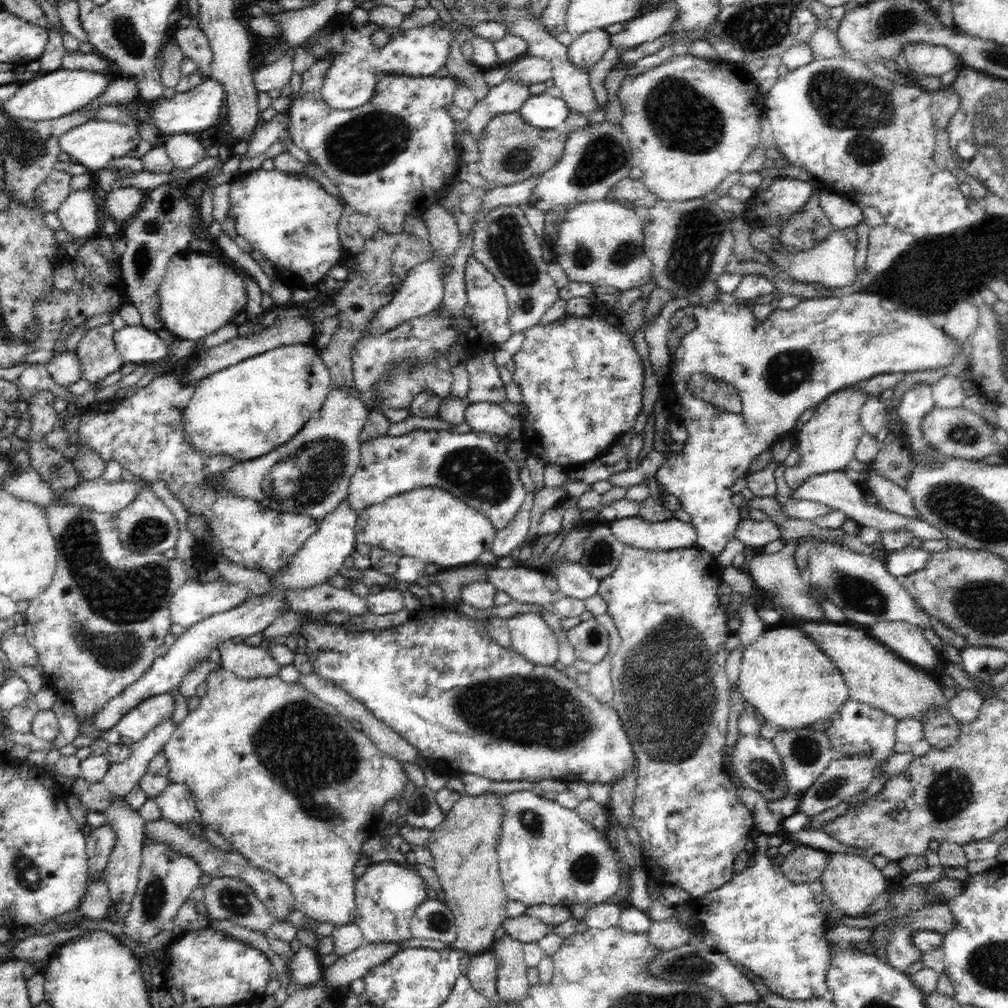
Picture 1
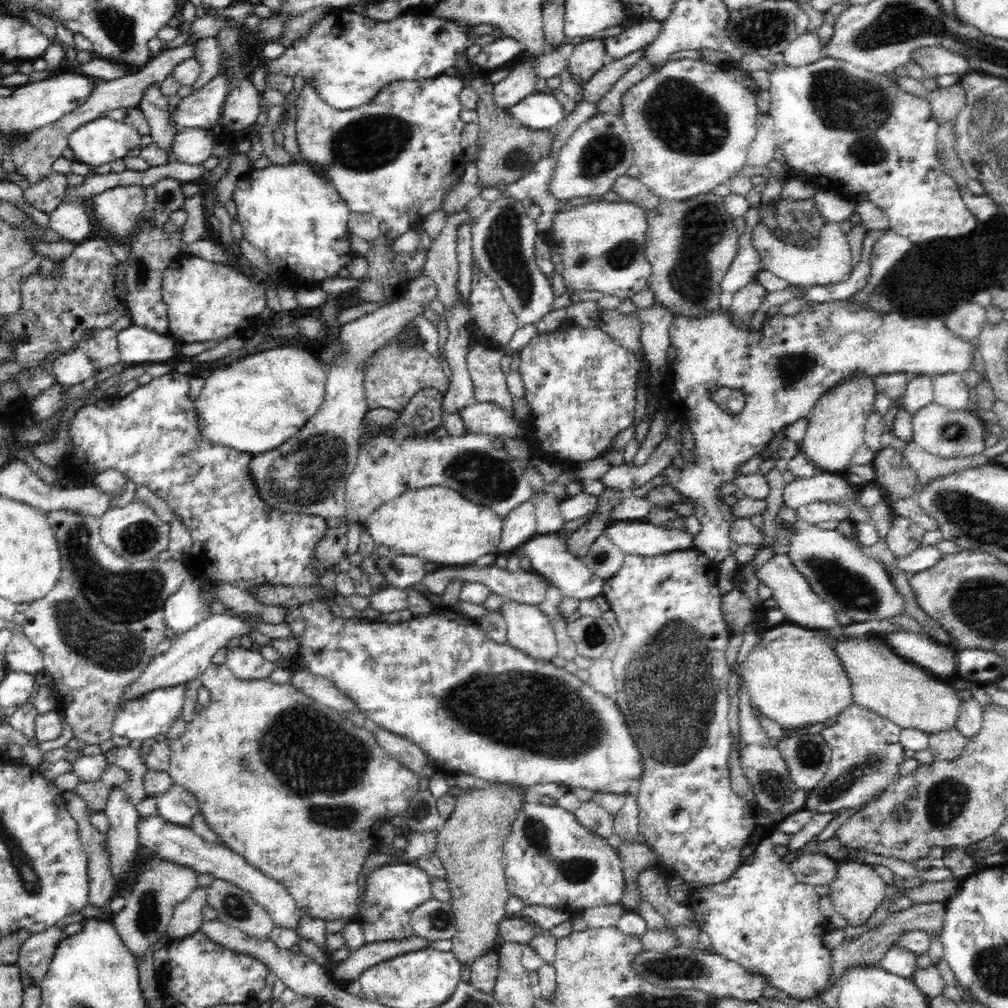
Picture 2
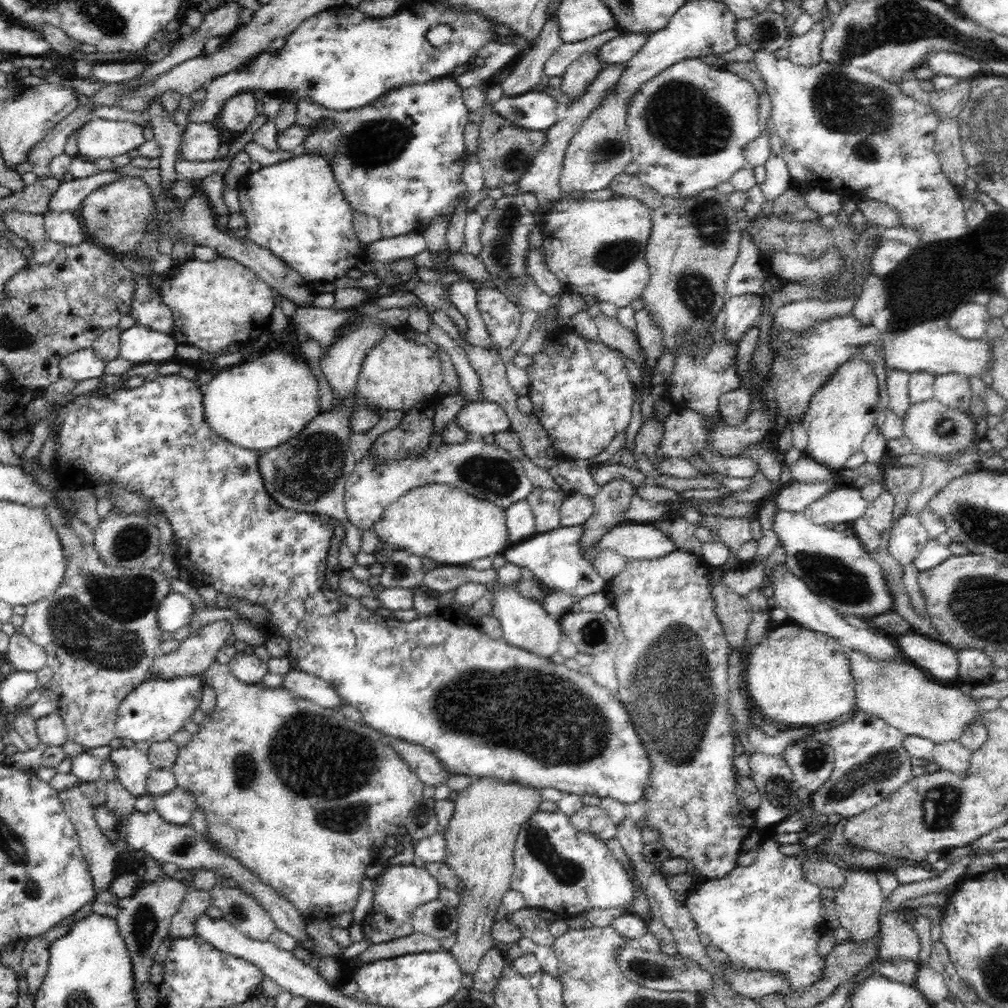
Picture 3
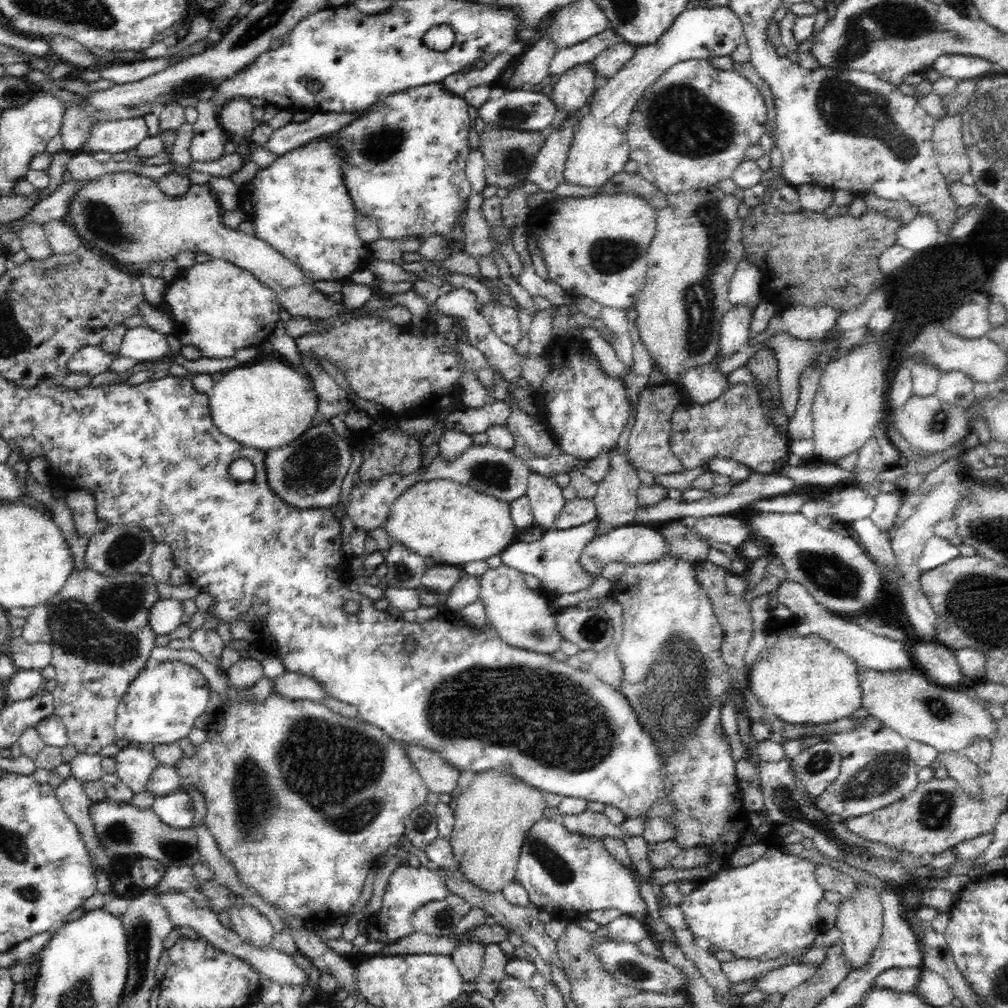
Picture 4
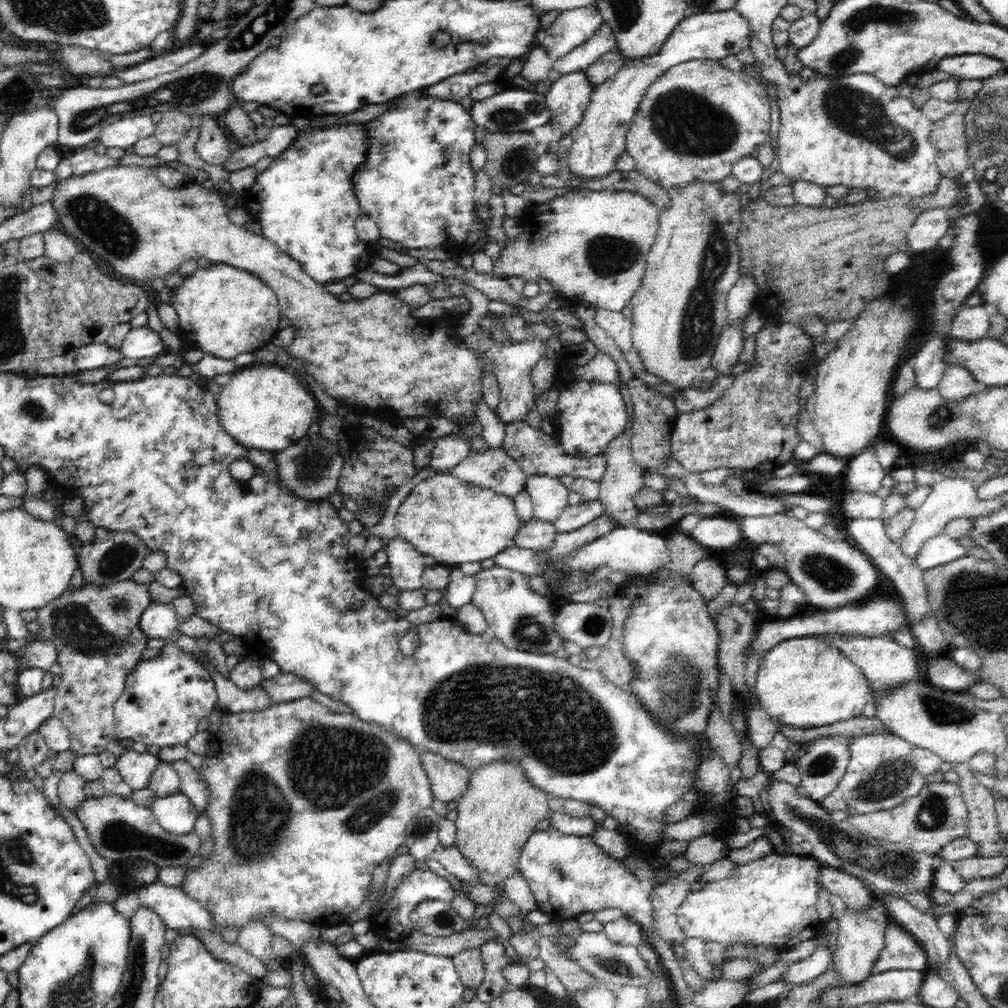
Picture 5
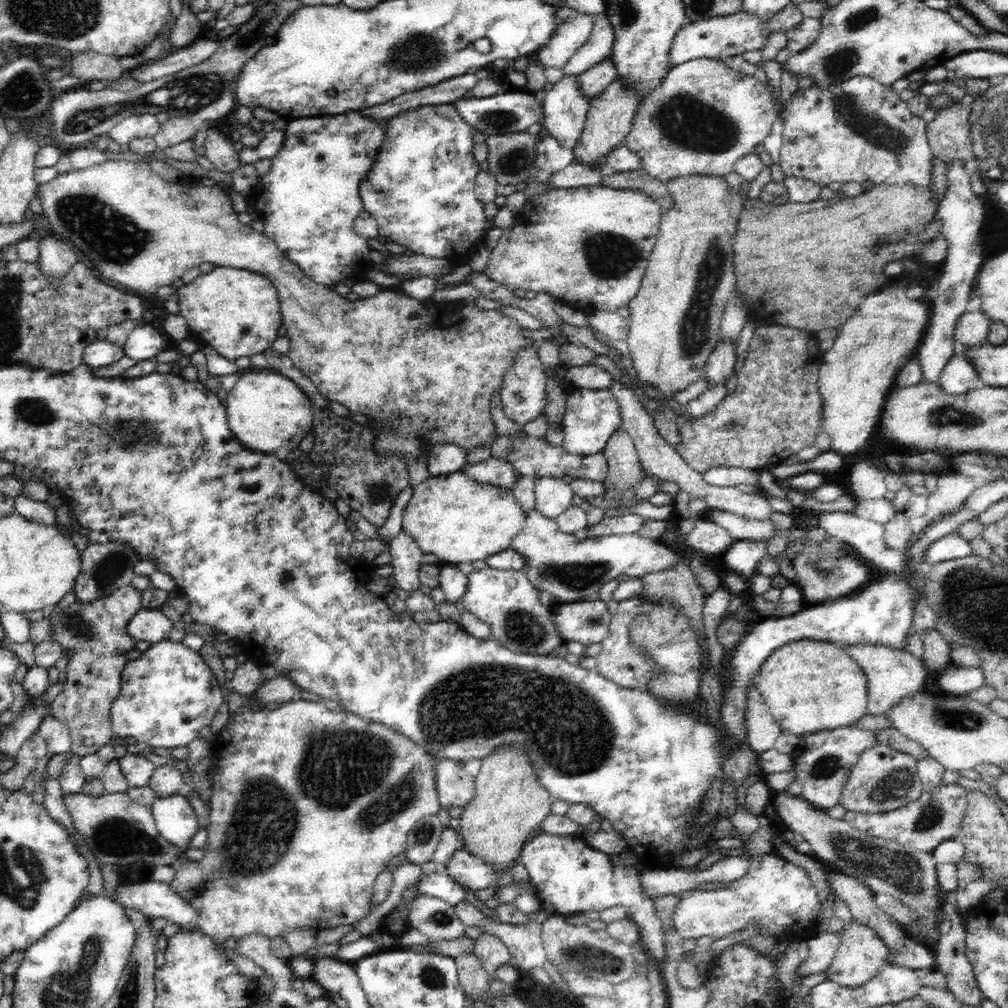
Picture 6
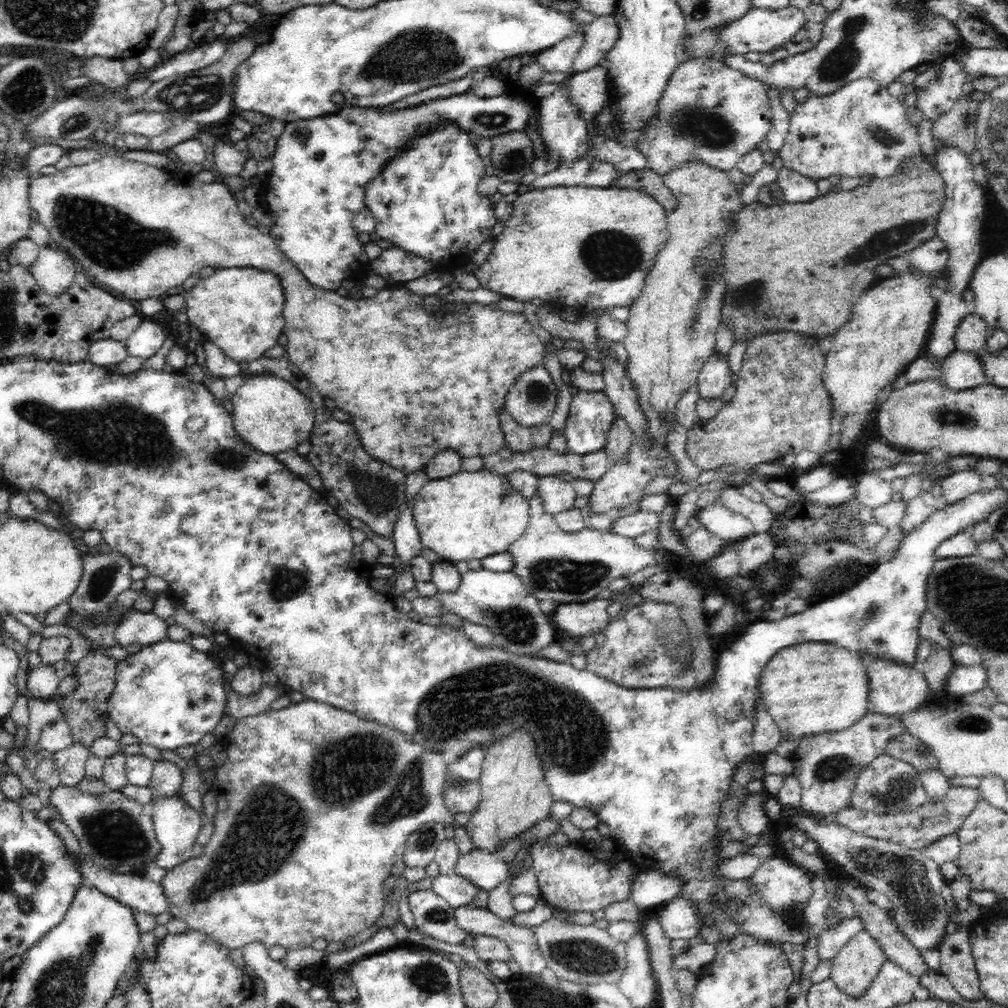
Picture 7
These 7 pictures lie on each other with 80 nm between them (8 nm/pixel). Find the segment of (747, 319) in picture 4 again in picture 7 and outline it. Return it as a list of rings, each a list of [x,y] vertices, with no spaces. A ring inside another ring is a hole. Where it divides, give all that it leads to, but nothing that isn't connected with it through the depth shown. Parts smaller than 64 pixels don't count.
[[[714,352],[701,368],[697,378],[698,397],[704,400],[720,399],[735,378],[730,374],[726,356]]]

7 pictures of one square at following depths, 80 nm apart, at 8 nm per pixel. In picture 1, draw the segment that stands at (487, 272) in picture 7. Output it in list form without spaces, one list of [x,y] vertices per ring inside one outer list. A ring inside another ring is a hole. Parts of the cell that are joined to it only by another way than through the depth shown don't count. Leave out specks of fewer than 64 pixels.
[[[617,201],[582,202],[567,210],[564,222],[560,225],[558,239],[553,246],[554,262],[568,275],[569,282],[588,283],[594,287],[610,286],[619,294],[629,289],[644,286],[651,280],[653,264],[644,254],[644,221],[634,209],[624,207]]]

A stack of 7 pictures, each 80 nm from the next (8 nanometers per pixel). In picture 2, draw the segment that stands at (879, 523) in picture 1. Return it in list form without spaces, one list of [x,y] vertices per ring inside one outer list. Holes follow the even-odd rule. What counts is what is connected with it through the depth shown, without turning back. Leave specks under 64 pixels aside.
[[[820,472],[810,478],[794,479],[783,490],[783,504],[796,510],[810,503],[844,503],[850,511],[850,521],[869,522],[869,508],[859,499],[859,487],[846,477],[846,473]]]

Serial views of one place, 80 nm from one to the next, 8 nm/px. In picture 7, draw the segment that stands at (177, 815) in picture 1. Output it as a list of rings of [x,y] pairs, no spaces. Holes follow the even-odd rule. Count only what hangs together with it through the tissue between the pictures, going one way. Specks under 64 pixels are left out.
[[[178,796],[160,797],[149,805],[156,840],[161,846],[161,851],[155,856],[155,863],[160,868],[172,869],[181,862],[192,858],[192,848],[197,842],[197,836],[204,824],[205,818],[198,810],[191,808]]]

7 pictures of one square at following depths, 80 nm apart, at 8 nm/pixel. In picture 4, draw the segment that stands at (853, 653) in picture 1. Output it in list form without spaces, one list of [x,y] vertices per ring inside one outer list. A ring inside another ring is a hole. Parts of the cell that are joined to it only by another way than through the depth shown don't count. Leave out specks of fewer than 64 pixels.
[[[857,666],[857,675],[860,689],[862,689],[864,709],[904,739],[932,746],[939,754],[966,752],[975,740],[988,739],[992,742],[995,739],[996,723],[987,709],[972,698],[968,698],[964,689],[943,688],[930,682],[918,667],[910,668],[910,670],[876,672],[865,666]]]

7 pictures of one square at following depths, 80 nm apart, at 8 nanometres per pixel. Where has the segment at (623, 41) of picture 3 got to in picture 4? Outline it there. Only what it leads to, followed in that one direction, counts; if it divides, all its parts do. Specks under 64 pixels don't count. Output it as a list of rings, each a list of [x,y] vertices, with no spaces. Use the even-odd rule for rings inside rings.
[[[622,41],[608,46],[604,52],[601,52],[592,63],[592,69],[595,70],[599,81],[610,78],[622,69],[626,62],[634,56],[636,48],[634,44]]]

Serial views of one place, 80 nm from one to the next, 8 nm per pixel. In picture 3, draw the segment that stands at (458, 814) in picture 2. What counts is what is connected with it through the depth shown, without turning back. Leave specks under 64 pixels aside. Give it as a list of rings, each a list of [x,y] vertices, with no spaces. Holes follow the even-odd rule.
[[[476,778],[466,790],[462,790],[454,800],[455,812],[443,832],[446,839],[446,858],[444,862],[456,874],[459,882],[465,887],[464,893],[460,895],[460,906],[458,909],[458,928],[454,945],[449,951],[456,959],[464,974],[473,974],[478,970],[480,960],[489,948],[495,946],[496,942],[490,936],[492,925],[499,918],[497,906],[501,903],[504,893],[511,889],[510,882],[514,871],[514,844],[516,844],[516,834],[520,828],[539,810],[542,802],[542,792],[532,790],[528,786],[516,783],[506,783],[504,780],[496,778]]]

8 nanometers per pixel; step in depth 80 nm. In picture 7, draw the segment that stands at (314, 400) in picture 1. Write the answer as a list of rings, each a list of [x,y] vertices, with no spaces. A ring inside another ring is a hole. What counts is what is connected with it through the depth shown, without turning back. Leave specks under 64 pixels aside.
[[[273,374],[246,375],[244,384],[238,388],[232,398],[232,421],[236,432],[257,452],[276,455],[278,452],[296,449],[304,440],[309,440],[314,428],[314,408],[310,400],[302,395],[296,386]]]

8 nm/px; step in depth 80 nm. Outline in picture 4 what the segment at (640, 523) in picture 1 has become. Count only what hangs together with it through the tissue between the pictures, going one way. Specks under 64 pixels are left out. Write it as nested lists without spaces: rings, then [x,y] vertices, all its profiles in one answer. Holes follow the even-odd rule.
[[[636,524],[630,526],[620,526],[602,534],[598,538],[594,538],[581,552],[579,556],[579,563],[582,570],[593,574],[593,576],[600,576],[604,566],[608,562],[621,562],[625,566],[630,564],[652,564],[658,562],[668,554],[668,546],[666,539],[661,534],[658,526],[649,524]]]

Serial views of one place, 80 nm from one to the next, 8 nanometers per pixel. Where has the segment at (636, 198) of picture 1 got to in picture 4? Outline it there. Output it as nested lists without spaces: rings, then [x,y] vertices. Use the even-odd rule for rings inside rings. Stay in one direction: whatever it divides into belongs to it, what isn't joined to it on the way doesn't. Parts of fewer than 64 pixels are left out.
[[[624,170],[617,172],[601,187],[598,187],[598,190],[600,193],[611,195],[618,193],[637,195],[649,202],[655,209],[665,207],[668,204],[667,194],[636,172],[629,173]]]

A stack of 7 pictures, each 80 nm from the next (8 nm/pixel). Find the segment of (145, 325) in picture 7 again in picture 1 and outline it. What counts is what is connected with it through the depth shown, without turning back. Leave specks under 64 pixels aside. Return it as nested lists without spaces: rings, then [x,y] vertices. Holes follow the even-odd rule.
[[[141,325],[126,326],[118,330],[114,336],[114,343],[124,362],[137,365],[156,364],[172,353],[156,332]]]

